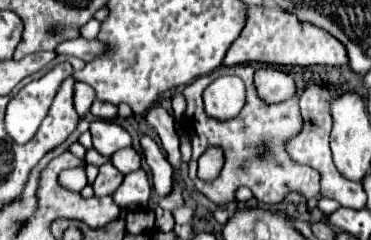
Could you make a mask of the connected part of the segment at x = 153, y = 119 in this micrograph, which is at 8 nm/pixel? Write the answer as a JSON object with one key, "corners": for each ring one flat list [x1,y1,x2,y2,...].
{"corners":[[153,106,147,110,145,120,149,126,153,126,161,138,161,146,167,152,167,160,175,170,179,170,181,154,179,154,179,138,173,128,173,116,163,106]]}

